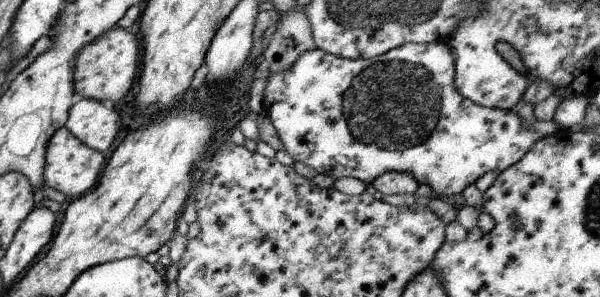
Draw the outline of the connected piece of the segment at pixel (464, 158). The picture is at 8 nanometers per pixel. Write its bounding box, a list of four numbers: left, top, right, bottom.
[264,42,561,197]

